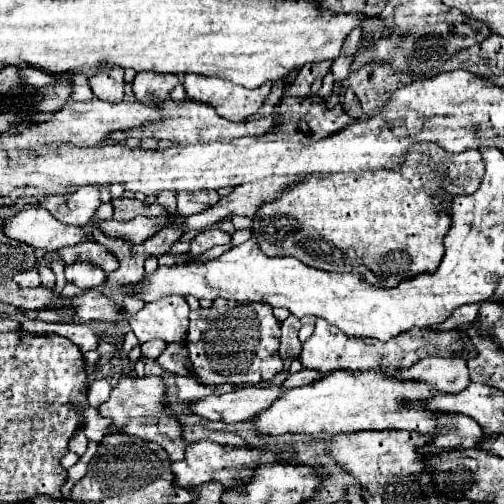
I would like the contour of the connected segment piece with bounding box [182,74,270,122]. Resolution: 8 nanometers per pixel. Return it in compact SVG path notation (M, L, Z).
M186 74L182 86L190 100L216 108L222 118L232 122L244 122L254 116L270 94L270 84L248 90L222 78L204 78L196 74Z

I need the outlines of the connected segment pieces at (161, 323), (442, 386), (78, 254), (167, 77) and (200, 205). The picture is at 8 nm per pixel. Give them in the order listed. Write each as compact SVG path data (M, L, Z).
M164 296L156 302L146 304L138 314L128 316L124 312L132 332L140 344L160 338L164 342L184 342L188 334L190 306L184 296Z
M452 356L452 358L424 358L420 364L400 370L402 378L410 380L422 380L426 384L436 386L440 392L446 394L458 394L470 384L470 374L464 358Z
M86 240L84 244L78 244L78 246L68 246L64 250L58 250L58 256L64 260L64 264L72 264L74 260L88 260L90 264L100 264L100 268L104 268L106 274L118 268L116 256L112 256L112 252L108 252L106 248L102 248L100 244L92 240Z
M138 72L132 86L138 102L144 104L160 104L168 98L170 90L178 84L178 76L174 74L158 74L158 72Z
M178 192L176 198L177 212L182 216L198 214L220 202L220 196L216 192Z

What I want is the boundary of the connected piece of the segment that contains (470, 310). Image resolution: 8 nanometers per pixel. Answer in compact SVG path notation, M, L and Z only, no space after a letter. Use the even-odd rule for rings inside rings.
M482 302L474 304L466 304L458 307L450 318L442 324L434 325L431 327L434 330L450 330L459 328L465 324L472 323L478 316L478 311Z

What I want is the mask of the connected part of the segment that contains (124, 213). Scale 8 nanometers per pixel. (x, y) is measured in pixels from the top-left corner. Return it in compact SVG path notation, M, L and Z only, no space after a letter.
M124 196L122 198L114 198L112 200L112 206L114 206L114 220L118 220L118 222L132 220L138 214L144 214L144 216L166 214L166 210L160 204L142 204L140 200L124 198Z

